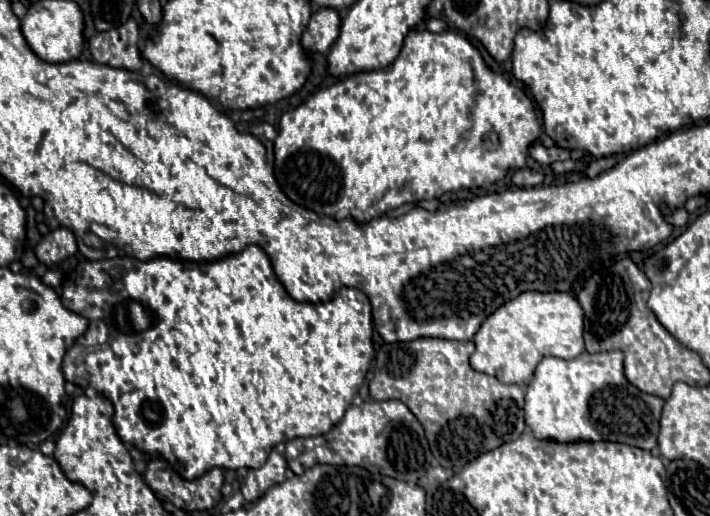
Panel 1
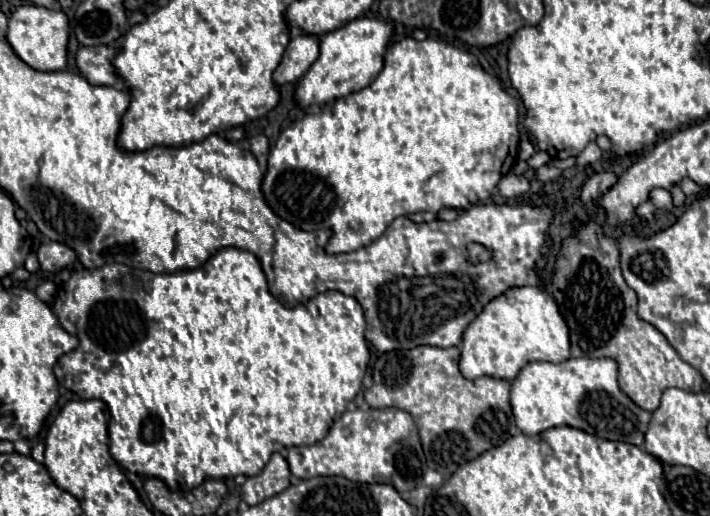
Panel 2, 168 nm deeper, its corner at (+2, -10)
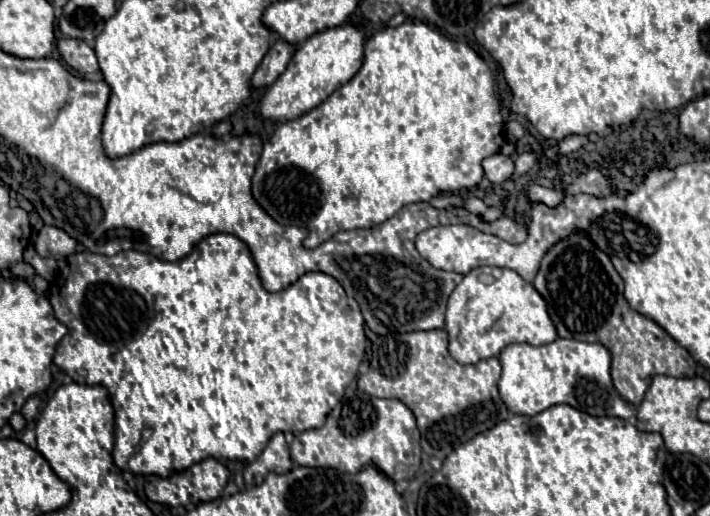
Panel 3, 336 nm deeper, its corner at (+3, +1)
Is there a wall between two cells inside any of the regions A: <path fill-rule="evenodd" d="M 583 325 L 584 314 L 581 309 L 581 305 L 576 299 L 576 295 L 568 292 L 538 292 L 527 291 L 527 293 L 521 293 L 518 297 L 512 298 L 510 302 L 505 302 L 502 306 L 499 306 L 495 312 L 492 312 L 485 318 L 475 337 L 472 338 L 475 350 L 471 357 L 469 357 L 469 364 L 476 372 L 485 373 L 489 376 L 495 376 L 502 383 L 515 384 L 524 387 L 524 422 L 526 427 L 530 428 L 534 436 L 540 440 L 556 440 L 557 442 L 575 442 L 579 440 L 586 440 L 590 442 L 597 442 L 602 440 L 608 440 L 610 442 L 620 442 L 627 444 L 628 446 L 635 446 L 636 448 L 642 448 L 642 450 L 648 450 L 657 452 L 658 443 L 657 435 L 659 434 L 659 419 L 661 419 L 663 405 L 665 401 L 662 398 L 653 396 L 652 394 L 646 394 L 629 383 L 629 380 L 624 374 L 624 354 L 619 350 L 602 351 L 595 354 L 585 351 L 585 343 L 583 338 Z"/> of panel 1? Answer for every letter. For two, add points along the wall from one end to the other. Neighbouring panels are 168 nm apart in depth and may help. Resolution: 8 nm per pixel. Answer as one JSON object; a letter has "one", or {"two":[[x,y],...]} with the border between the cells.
{"A":{"two":[[584,351],[570,358],[552,355],[545,356],[534,367],[532,376],[525,387]]}}

